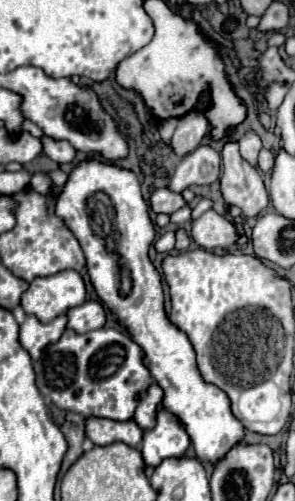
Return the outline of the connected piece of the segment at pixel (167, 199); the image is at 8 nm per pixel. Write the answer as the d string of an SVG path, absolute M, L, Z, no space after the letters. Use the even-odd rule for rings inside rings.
M168 187L156 189L152 193L152 199L150 199L150 207L152 207L154 213L168 213L170 215L170 213L178 211L184 205L186 205L186 201L184 201L182 193L174 193Z

